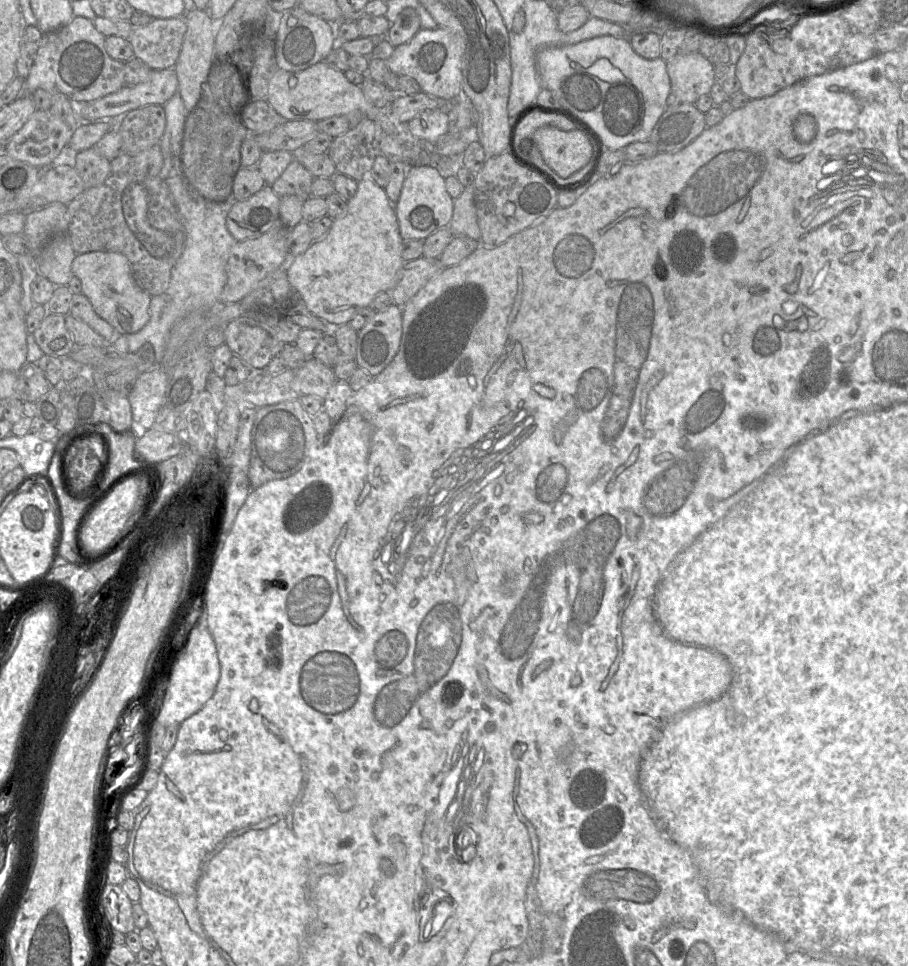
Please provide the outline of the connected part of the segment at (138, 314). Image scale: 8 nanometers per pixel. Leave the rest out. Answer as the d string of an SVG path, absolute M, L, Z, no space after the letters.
M94 251L77 254L72 262L72 273L80 279L82 293L89 299L95 312L119 334L132 334L142 329L149 321L151 296L134 281L128 259L121 253L112 251Z

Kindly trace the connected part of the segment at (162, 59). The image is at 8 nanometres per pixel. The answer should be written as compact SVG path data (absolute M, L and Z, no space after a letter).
M184 17L153 19L143 27L134 27L128 40L134 57L152 70L173 69L186 30Z

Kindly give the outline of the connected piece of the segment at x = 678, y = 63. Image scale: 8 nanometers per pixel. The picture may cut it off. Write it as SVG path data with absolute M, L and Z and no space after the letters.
M699 52L678 53L666 62L671 81L671 93L680 99L680 103L694 104L701 96L709 95L716 82L714 64L709 58Z

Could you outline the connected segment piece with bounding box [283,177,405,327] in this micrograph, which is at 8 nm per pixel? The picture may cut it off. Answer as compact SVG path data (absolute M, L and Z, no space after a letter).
M370 177L360 180L357 184L356 193L347 201L346 213L333 219L328 233L315 240L303 254L290 259L283 266L290 284L298 291L307 308L331 327L348 324L358 310L369 307L378 293L391 290L405 263L402 259L404 240L399 232L394 205L384 188Z

